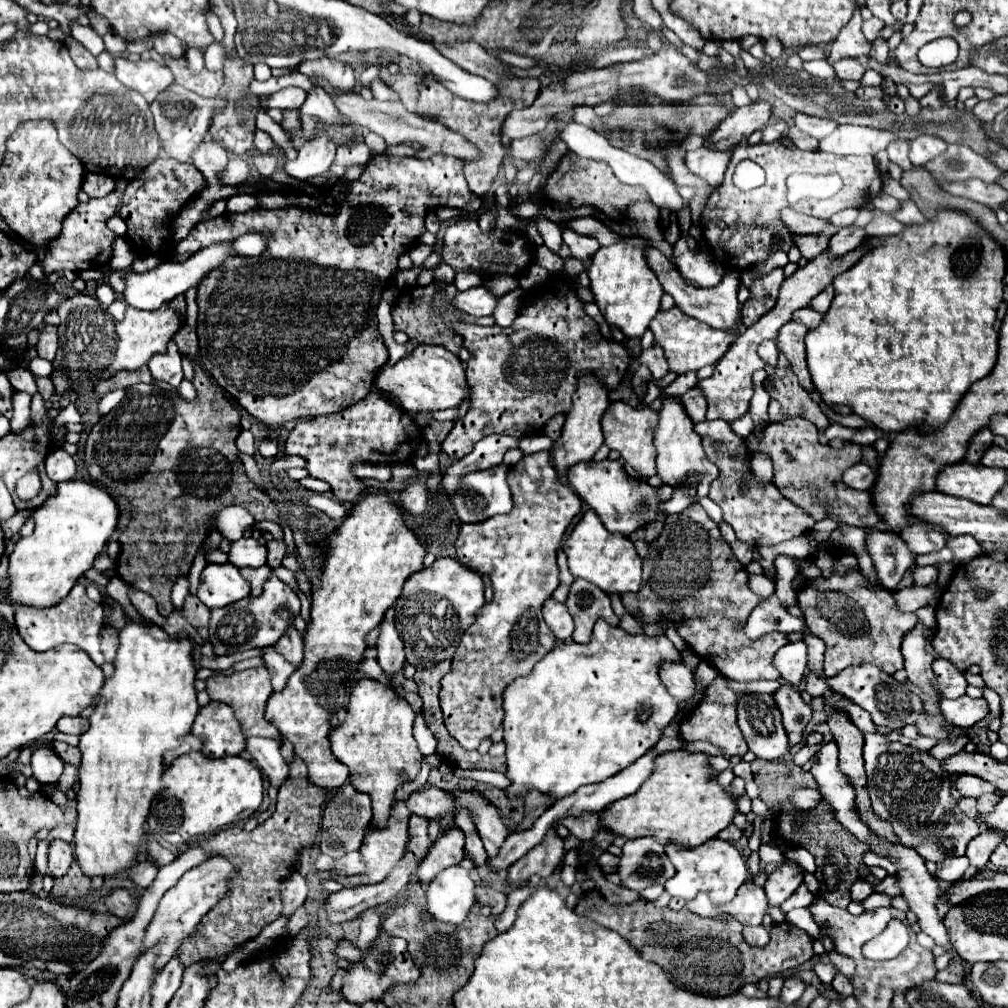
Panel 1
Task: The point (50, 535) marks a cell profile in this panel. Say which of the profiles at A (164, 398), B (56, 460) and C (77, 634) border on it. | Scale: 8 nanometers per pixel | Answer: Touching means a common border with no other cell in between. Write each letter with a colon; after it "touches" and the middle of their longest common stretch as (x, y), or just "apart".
A: touches (101, 486)
B: touches (66, 480)
C: touches (51, 605)

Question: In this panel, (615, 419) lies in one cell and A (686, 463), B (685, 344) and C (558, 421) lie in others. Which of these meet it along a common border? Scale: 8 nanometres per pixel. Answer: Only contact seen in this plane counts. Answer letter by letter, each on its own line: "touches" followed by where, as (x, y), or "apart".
A: touches (654, 443)
B: apart
C: apart

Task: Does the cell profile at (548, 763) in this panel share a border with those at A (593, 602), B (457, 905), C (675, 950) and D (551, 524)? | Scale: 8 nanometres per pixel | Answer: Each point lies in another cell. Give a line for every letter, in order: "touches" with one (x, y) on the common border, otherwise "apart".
A: touches (593, 629)
B: apart
C: apart
D: touches (514, 680)

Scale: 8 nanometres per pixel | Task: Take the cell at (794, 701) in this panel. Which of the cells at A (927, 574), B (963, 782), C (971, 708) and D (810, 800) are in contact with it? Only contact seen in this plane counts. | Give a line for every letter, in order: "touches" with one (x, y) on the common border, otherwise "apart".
A: apart
B: apart
C: apart
D: apart

